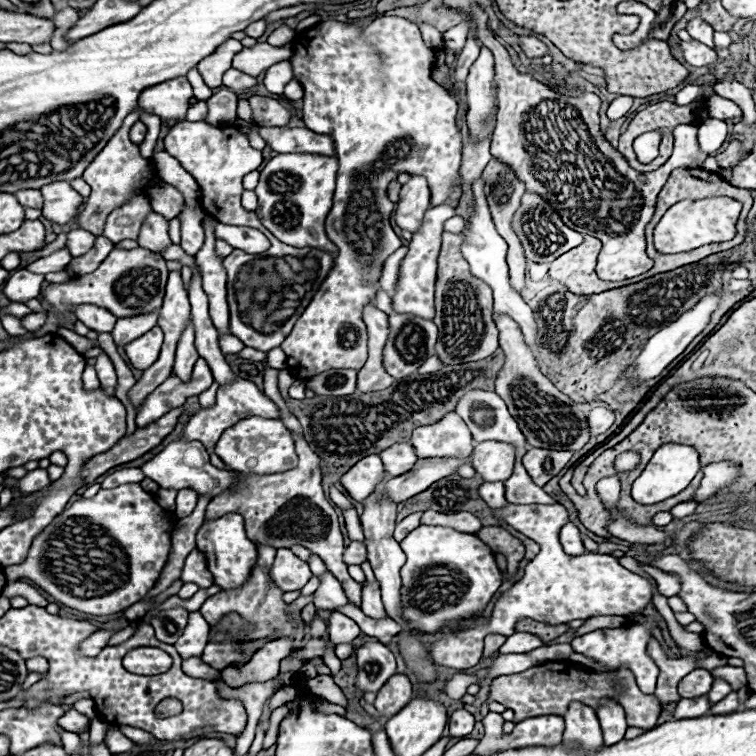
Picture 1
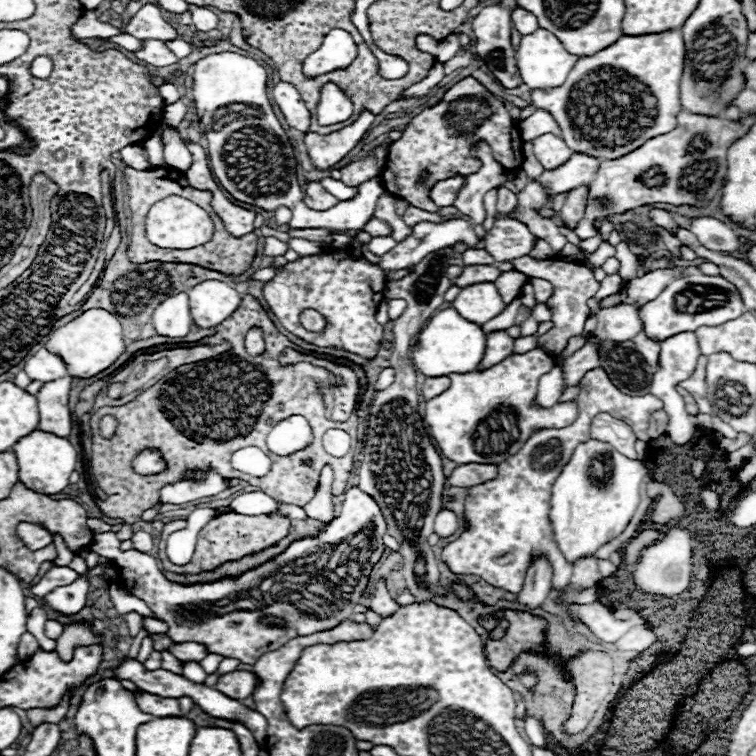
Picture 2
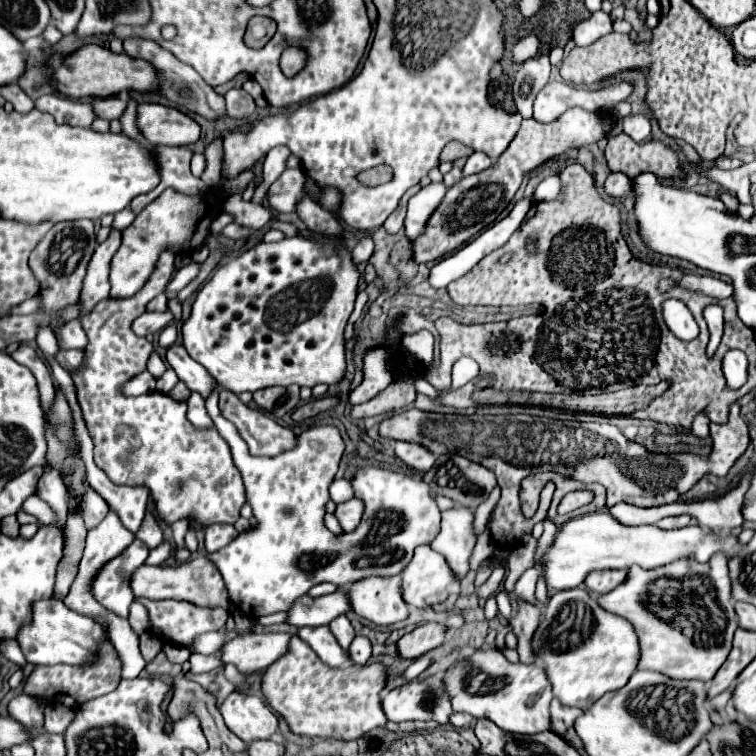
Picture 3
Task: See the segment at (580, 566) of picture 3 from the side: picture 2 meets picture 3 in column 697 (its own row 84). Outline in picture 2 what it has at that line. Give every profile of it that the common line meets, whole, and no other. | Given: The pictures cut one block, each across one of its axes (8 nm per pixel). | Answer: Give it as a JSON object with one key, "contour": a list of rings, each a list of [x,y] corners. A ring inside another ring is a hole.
{"contour":[[[540,28],[534,34],[522,36],[516,60],[522,82],[536,90],[560,86],[574,68],[578,56],[568,54],[554,34]]]}

